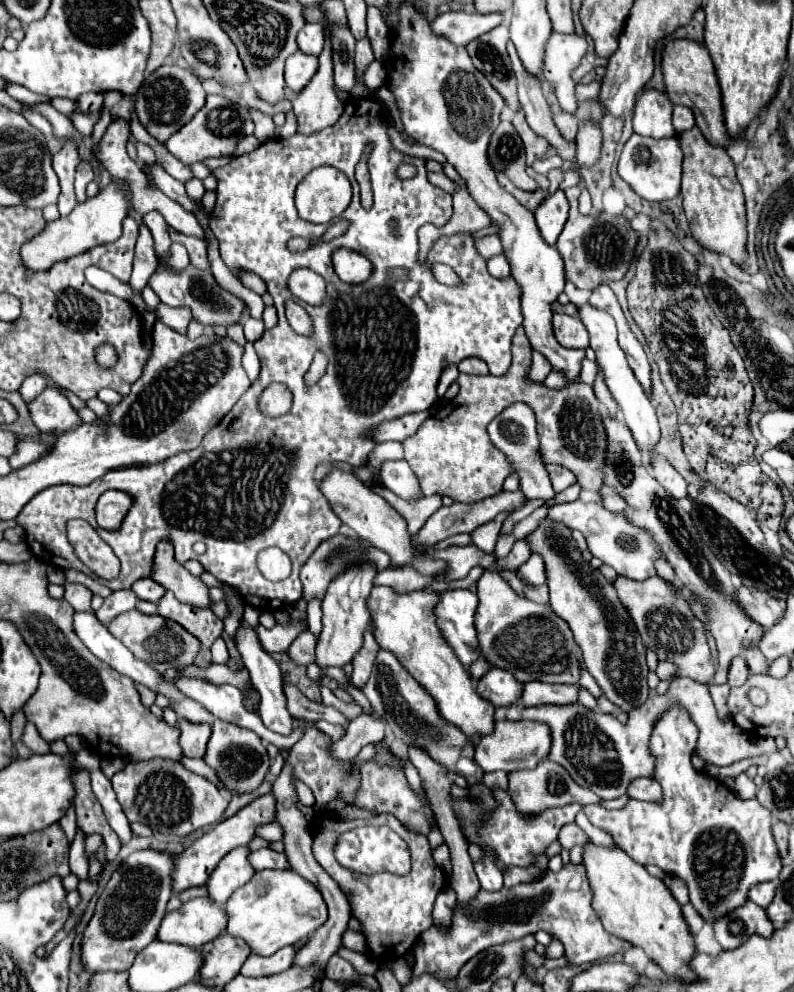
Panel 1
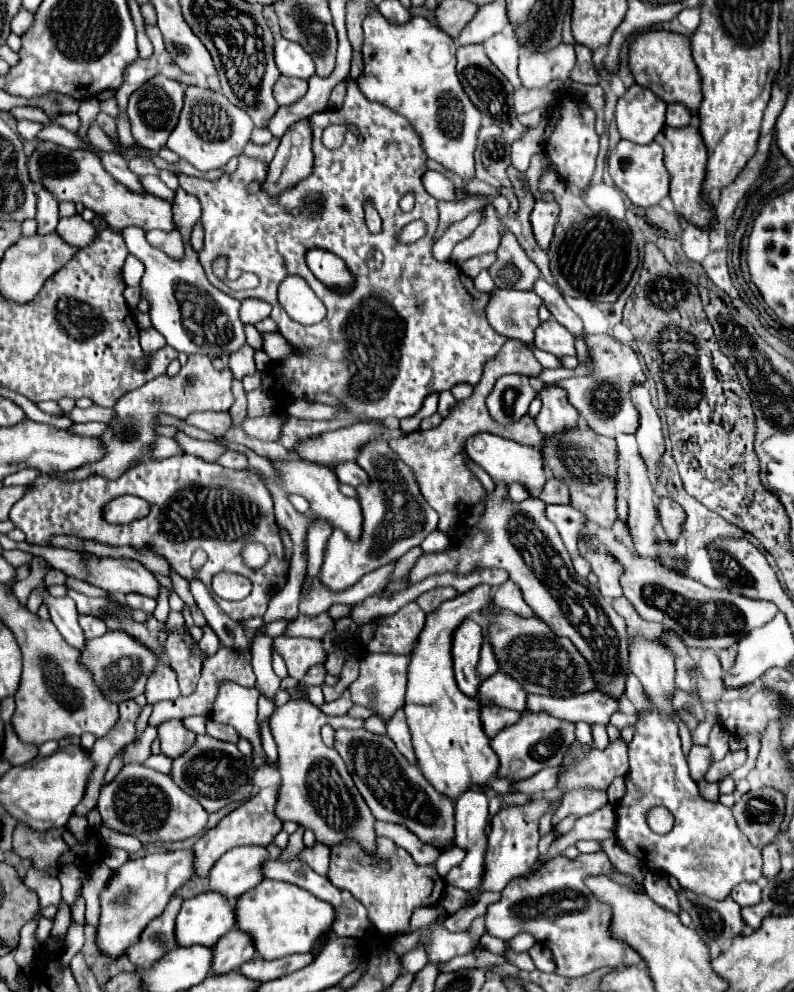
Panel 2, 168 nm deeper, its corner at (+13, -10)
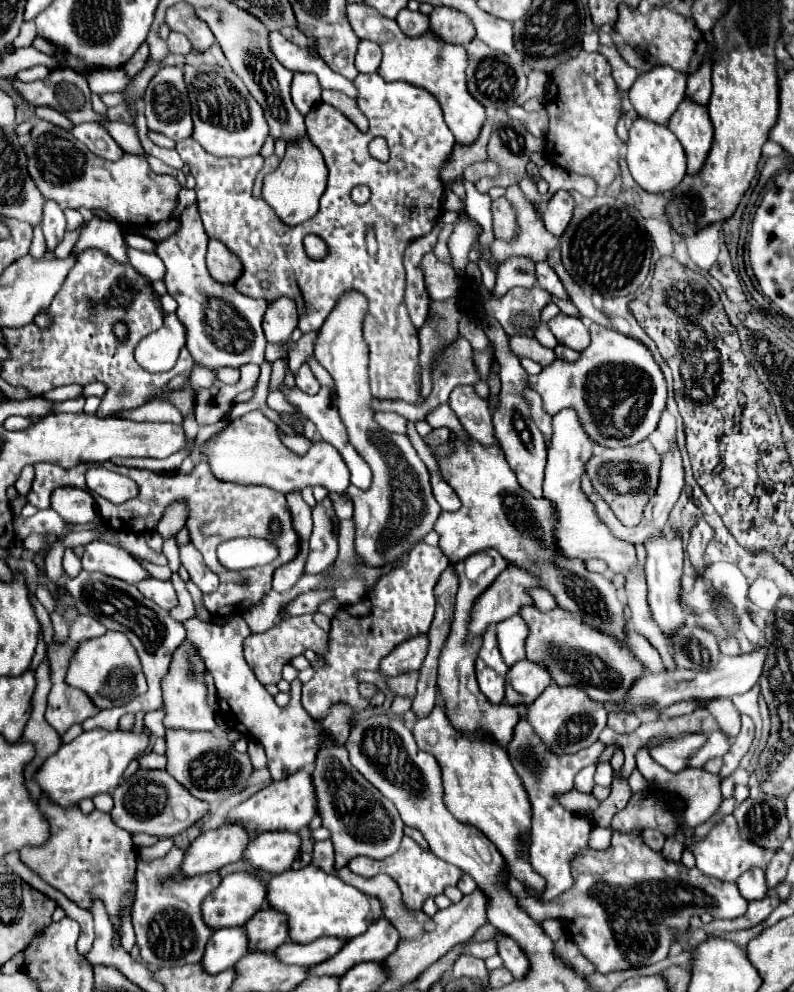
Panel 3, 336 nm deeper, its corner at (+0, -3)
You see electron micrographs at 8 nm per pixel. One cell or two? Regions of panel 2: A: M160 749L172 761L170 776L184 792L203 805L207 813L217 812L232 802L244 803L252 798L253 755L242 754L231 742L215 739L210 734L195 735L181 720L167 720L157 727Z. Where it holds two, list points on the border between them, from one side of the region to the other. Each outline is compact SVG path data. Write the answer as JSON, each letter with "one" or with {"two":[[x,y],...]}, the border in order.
{"A":{"two":[[196,735],[194,742],[172,761]]}}

